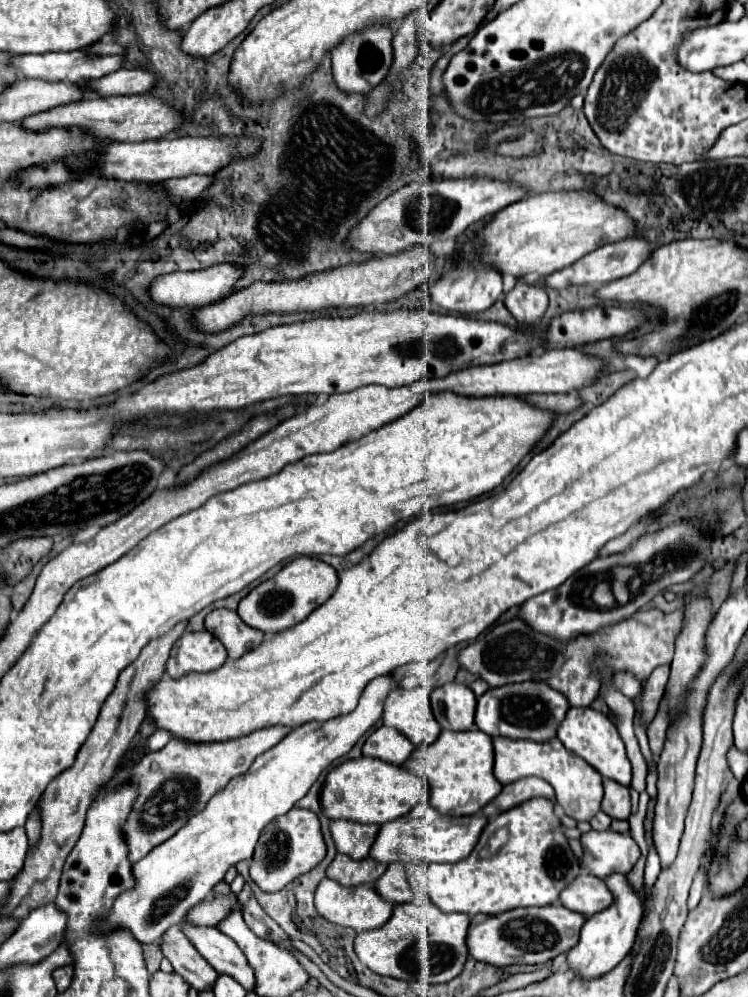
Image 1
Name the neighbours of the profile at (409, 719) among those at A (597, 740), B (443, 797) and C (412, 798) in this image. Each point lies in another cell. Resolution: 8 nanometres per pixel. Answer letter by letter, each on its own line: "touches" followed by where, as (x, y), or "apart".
A: apart
B: touches (432, 742)
C: apart

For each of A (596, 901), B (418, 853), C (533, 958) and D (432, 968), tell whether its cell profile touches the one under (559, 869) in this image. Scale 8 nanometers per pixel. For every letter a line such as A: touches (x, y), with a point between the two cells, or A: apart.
A: touches (567, 885)
B: touches (469, 853)
C: touches (516, 908)
D: touches (447, 912)

